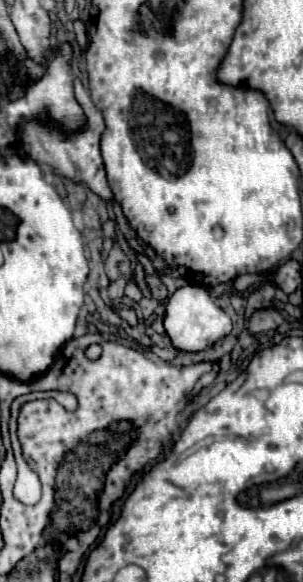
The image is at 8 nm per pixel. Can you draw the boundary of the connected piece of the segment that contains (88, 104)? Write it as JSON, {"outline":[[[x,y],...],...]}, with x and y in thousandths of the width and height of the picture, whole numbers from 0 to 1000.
{"outline":[[[248,141],[248,165],[254,175],[274,182],[294,213],[261,227],[261,230],[208,230],[201,223],[162,216],[162,213],[135,213],[135,210],[83,210],[76,213],[76,258],[89,261],[89,268],[102,268],[129,285],[155,282],[175,299],[228,306],[241,313],[274,313],[287,316],[327,340],[373,347],[373,330],[353,316],[353,302],[347,302],[347,289],[340,289],[340,275],[333,275],[333,261],[327,261],[327,241],[333,230],[347,223],[347,210],[340,210],[340,196],[314,186],[314,179],[300,175],[294,162],[281,158],[281,151],[267,148],[267,141]]]}

